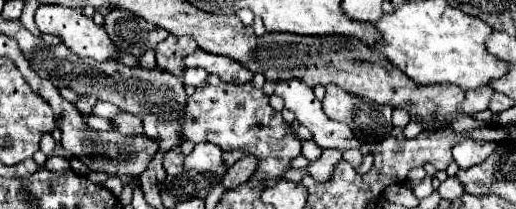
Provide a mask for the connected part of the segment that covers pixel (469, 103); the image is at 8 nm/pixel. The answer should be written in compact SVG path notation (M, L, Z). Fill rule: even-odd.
M483 87L483 89L471 89L467 91L467 97L463 101L463 107L461 107L461 113L465 115L473 115L473 113L479 113L479 111L485 111L489 107L489 101L491 101L491 95L495 91L491 87Z

